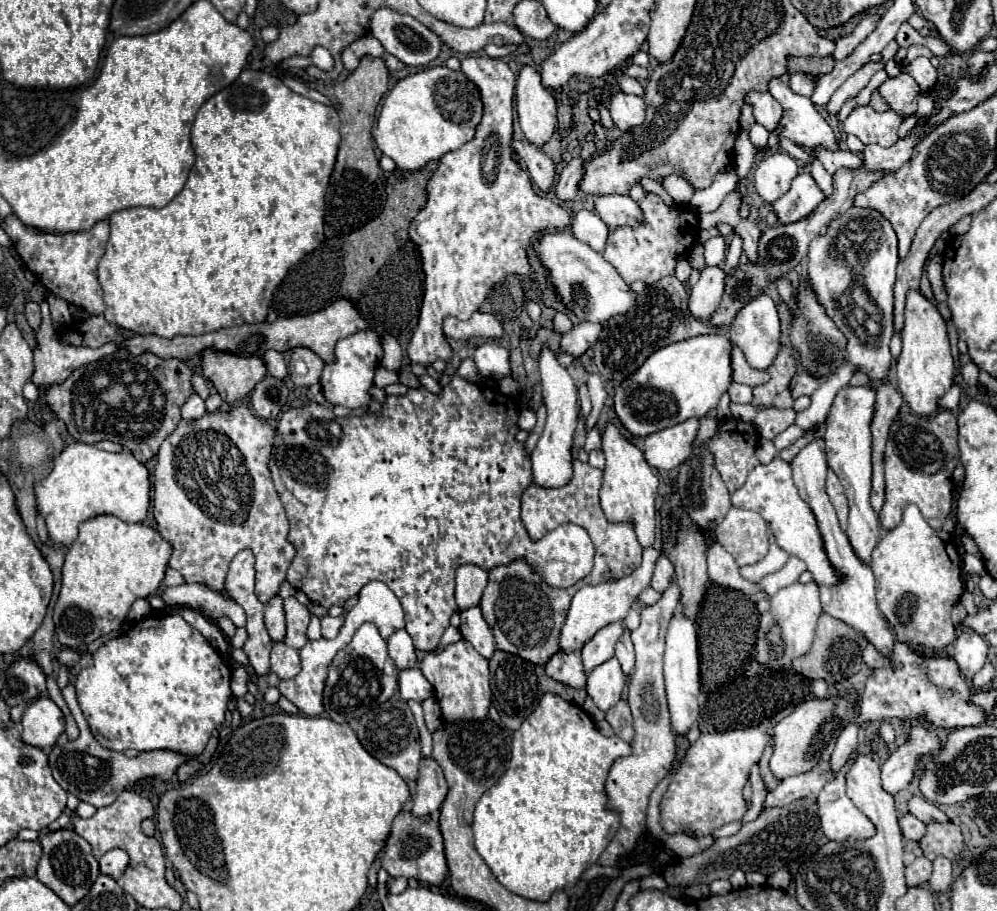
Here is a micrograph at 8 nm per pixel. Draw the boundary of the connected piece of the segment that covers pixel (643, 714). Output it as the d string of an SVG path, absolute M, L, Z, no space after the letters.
M672 581L656 605L642 609L640 627L630 631L634 653L636 653L636 665L634 665L634 673L628 677L626 701L630 705L632 717L634 717L634 741L632 741L632 755L624 757L624 759L616 759L608 773L608 779L606 779L608 803L610 803L610 807L614 807L620 813L622 825L620 825L616 837L606 847L606 851L600 855L600 865L616 863L616 859L622 853L630 851L636 845L636 839L640 837L640 833L646 827L646 807L648 807L650 793L666 777L666 773L672 767L674 755L676 755L674 733L670 727L670 715L668 715L666 691L664 691L662 657L664 657L664 641L666 641L668 623L678 607L678 599L680 599L680 589Z

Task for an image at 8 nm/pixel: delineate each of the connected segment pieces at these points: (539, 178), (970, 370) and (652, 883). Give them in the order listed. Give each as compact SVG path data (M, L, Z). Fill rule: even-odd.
M512 139L510 147L526 163L528 173L532 175L532 181L538 185L538 189L544 193L550 191L552 181L554 181L554 173L556 173L552 159L548 159L542 151L536 149L536 145L530 145L528 141Z
M972 361L964 365L964 369L962 369L962 379L964 379L970 387L978 385L978 367L976 367Z
M650 875L650 877L642 879L642 887L644 889L660 889L660 891L664 891L668 887L668 883L664 881L662 875Z

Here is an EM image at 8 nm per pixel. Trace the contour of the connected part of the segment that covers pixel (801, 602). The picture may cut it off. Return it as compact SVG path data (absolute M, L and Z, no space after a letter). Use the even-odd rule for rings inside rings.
M814 581L792 583L790 587L780 589L770 599L770 609L760 617L758 641L756 641L756 659L768 667L776 665L780 669L780 667L786 667L792 659L808 653L820 613L822 613L820 589Z

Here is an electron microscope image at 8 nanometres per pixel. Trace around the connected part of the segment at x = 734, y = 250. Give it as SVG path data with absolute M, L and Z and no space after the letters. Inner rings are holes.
M732 235L732 241L728 245L728 251L726 251L726 259L724 259L724 271L730 273L738 261L740 261L740 255L742 255L742 239L738 235Z

